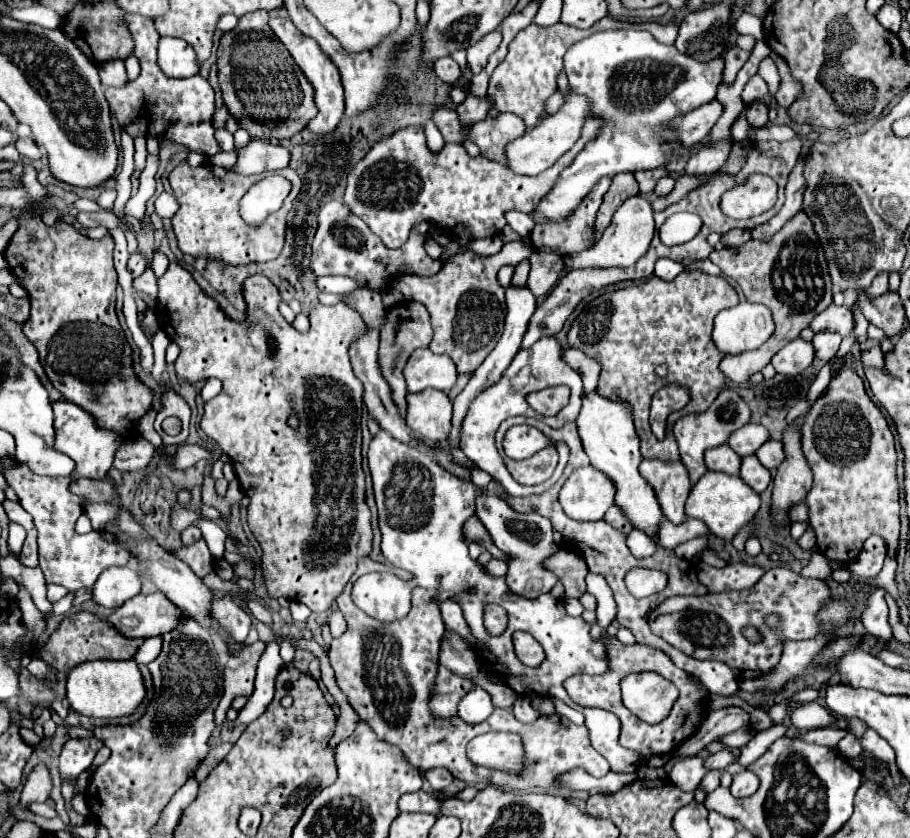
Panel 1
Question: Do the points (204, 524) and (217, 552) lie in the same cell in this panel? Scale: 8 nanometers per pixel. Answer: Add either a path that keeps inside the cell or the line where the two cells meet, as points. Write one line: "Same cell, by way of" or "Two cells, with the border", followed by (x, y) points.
Same cell, by way of (213, 538)

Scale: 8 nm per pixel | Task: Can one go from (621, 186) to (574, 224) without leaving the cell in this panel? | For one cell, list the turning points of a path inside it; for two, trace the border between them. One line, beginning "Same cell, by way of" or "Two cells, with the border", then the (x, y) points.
Two cells, with the border (595, 231), (595, 219), (597, 218), (598, 210), (602, 205), (603, 197), (609, 190), (611, 177)

